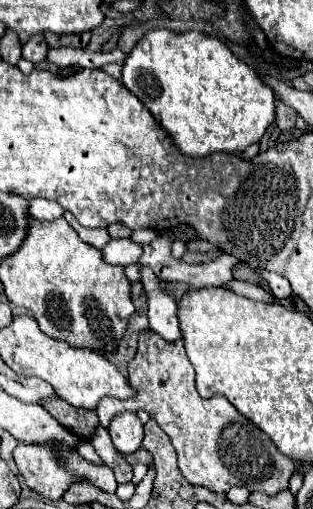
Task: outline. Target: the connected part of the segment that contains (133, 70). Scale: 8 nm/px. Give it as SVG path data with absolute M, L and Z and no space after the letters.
M148 31L134 45L126 59L122 67L122 83L148 107L154 121L158 121L158 125L168 131L172 143L192 157L206 157L214 151L242 153L246 147L260 143L266 129L276 119L274 93L260 81L260 77L256 77L256 71L234 57L234 53L216 37L208 37L196 31Z

